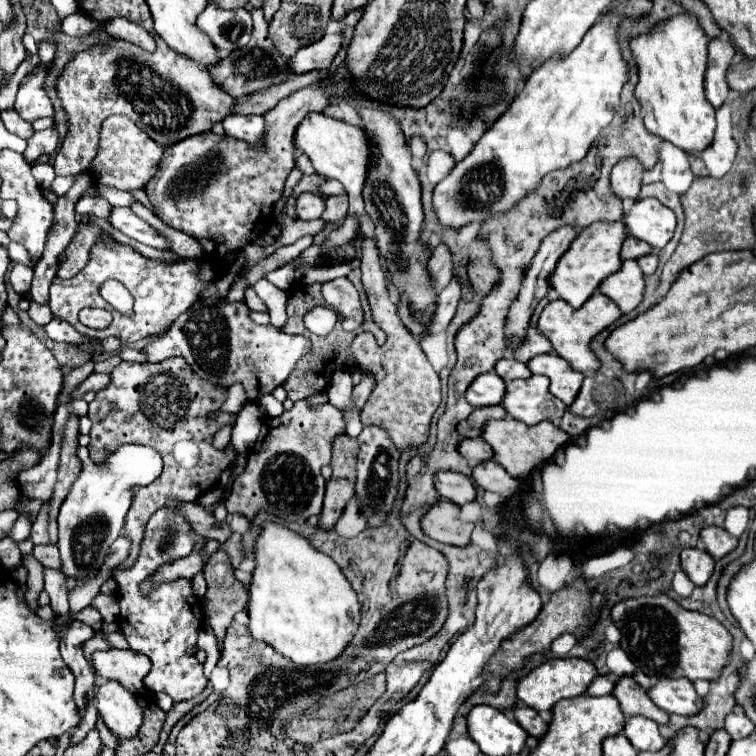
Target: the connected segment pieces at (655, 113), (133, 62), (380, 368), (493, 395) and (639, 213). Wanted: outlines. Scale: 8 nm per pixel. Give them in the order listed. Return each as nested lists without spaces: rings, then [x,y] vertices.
[[[689,12],[661,20],[647,34],[629,40],[639,76],[633,94],[647,114],[643,116],[645,126],[689,154],[703,152],[711,144],[715,132],[715,108],[705,98],[703,90],[707,40],[709,38],[703,28],[699,28],[695,14]]]
[[[157,34],[155,42],[155,52],[147,52],[127,40],[113,38],[113,42],[95,44],[71,56],[55,84],[67,114],[67,136],[53,164],[57,176],[79,174],[89,168],[97,152],[101,122],[111,114],[129,116],[161,146],[207,132],[213,122],[231,114],[235,98],[215,86],[207,68],[199,68],[191,58],[167,48]]]
[[[373,238],[363,240],[363,256],[361,256],[361,272],[363,272],[363,288],[369,298],[373,322],[387,334],[387,342],[383,346],[377,344],[375,336],[371,332],[361,332],[355,336],[351,344],[351,358],[361,366],[373,372],[377,384],[371,392],[367,404],[361,412],[363,426],[377,424],[383,426],[397,450],[407,450],[411,446],[417,446],[425,442],[429,434],[431,416],[437,410],[441,402],[441,384],[439,376],[433,370],[431,362],[423,354],[417,338],[409,334],[409,330],[403,326],[401,318],[397,316],[397,306],[391,302],[389,292],[385,288],[385,272],[379,266],[377,258],[377,246]]]
[[[495,372],[479,374],[467,388],[467,402],[471,406],[495,406],[501,404],[505,394],[505,380]]]
[[[643,198],[623,214],[623,224],[627,226],[629,236],[645,240],[655,250],[661,250],[673,236],[675,214],[657,198]]]

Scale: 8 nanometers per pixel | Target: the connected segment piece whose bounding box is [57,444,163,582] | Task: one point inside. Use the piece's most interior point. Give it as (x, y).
(92, 516)

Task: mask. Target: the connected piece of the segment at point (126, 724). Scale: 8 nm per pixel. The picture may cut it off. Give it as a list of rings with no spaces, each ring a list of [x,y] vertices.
[[[105,680],[95,688],[97,710],[107,728],[119,738],[133,738],[143,722],[143,712],[137,704],[135,694],[127,692],[115,680]]]

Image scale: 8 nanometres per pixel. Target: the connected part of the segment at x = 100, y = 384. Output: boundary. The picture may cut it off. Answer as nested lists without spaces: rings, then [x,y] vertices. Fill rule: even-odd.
[[[91,374],[91,376],[87,376],[75,390],[73,390],[73,394],[69,396],[69,398],[79,398],[79,396],[83,396],[85,392],[97,392],[97,390],[101,390],[101,388],[105,388],[109,384],[109,380],[107,380],[107,374]]]

